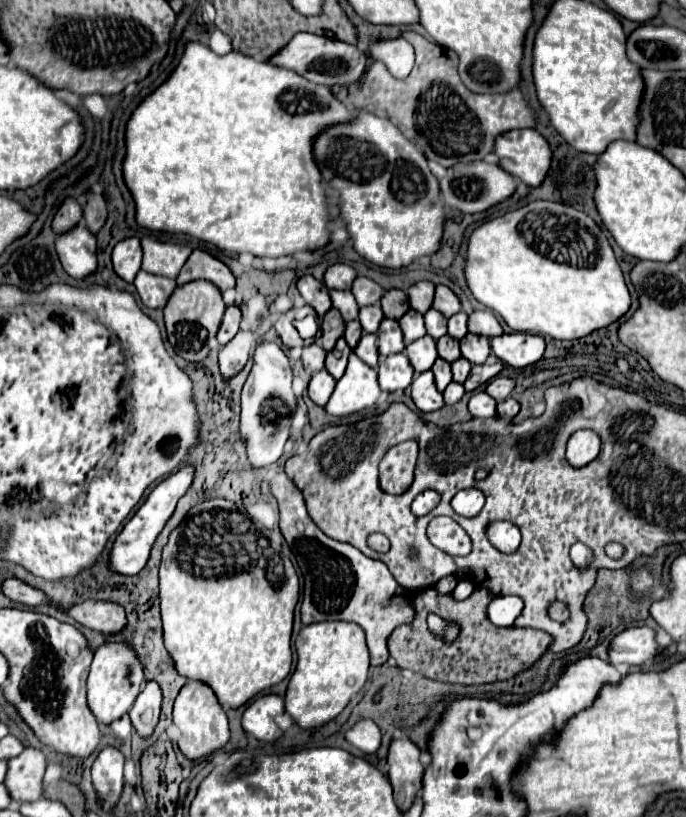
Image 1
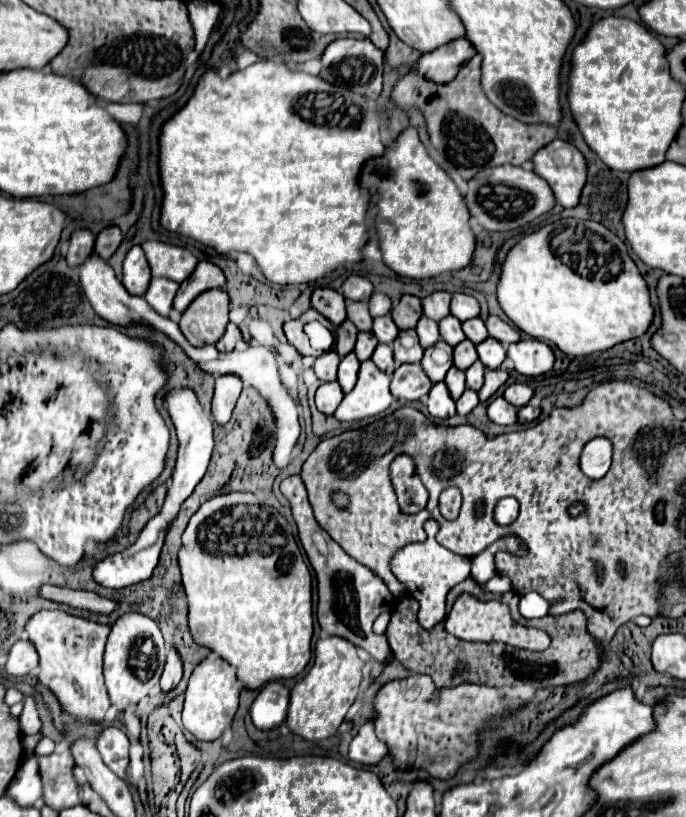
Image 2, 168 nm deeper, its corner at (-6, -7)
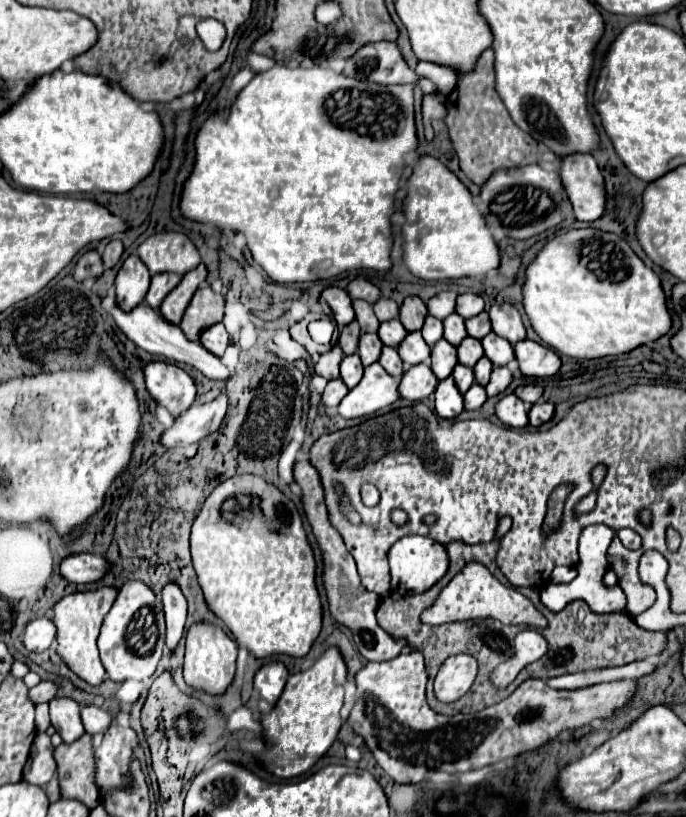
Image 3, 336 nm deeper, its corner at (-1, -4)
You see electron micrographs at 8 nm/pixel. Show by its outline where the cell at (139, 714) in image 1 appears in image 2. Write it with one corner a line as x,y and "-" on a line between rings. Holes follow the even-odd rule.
171,648
169,654
167,654
167,664
165,664
165,670
163,670
163,676
161,676
161,682
159,682
159,688
163,694
169,694
177,688
179,680
183,676
183,666
179,664
179,654

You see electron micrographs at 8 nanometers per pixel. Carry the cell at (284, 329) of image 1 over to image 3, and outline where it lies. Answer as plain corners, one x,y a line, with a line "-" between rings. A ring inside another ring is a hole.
301,320
292,325
289,329
291,337
299,344
301,344
309,354
323,354
329,351
333,345
328,344
325,346
315,343
308,333
307,326
307,320

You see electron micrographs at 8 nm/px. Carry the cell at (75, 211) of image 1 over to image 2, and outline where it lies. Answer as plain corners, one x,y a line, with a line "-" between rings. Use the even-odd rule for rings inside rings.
87,228
77,230
71,236
71,240
69,240
69,250
67,250
67,256
65,256
67,258
67,264
71,268
83,264
83,258
87,258
91,254
93,244
95,244
95,236

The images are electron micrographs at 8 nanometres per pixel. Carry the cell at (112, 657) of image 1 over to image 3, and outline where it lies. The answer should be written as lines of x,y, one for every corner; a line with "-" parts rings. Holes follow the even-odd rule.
138,579
126,581
112,609
106,613
98,637
100,659
104,669
108,671
108,677
116,683
126,679
144,681
156,671
164,641
166,641
166,625
164,625
162,601
144,581

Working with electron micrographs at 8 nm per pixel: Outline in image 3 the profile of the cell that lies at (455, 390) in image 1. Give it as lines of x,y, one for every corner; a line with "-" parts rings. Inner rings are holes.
474,383
474,385
468,389
468,393
464,395
464,405
466,405
466,409
470,409
470,411
472,411
472,409
480,409
486,399
488,399
486,389
484,389
482,385

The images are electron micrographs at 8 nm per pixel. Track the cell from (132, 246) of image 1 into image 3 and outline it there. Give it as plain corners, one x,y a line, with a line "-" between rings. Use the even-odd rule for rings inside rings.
130,255
116,275
118,307
126,313
138,307
148,293
148,285
150,285
150,273
146,265
136,255

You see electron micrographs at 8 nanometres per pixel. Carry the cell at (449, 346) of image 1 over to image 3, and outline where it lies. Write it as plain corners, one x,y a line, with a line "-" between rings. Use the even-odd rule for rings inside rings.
466,337
458,347
458,361
466,367
474,367
482,355
484,355
482,343
474,337

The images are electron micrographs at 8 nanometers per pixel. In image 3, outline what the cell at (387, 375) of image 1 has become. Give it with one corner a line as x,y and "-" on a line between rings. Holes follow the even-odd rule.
420,363
410,367
400,379
400,393
408,401
422,401
436,391
440,381
434,377
432,367
428,363

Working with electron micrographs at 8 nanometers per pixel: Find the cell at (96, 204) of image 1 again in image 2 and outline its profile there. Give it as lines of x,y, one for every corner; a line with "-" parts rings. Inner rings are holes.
107,226
103,228
99,234
97,234
97,240
95,240
95,252
103,258
103,260
109,260
109,256
117,250
121,242
121,230
117,226

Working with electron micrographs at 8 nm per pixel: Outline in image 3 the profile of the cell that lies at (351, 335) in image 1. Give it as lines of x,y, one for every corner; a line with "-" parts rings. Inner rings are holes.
364,333
362,335
362,341
358,345
358,355
360,355
364,367
368,367
368,365
372,365
372,363
376,363
380,359
382,347
384,345
382,345
382,341
380,341
380,337
376,333

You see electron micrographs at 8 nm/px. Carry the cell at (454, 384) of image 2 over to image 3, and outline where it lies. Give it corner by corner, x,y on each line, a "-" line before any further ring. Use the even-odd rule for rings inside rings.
456,365
452,377
456,379
456,385
462,393
466,393
470,389
470,385
474,383
474,369
470,367
464,367
464,365

